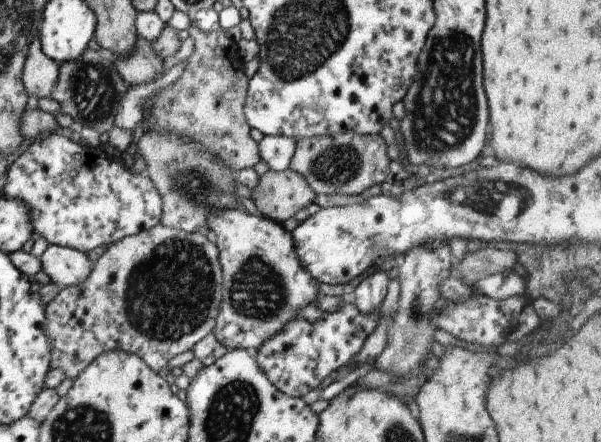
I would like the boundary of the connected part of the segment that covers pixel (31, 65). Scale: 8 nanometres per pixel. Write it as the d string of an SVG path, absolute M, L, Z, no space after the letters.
M35 38L27 50L21 70L21 81L28 97L39 100L51 96L57 82L58 66L42 54L39 40Z

